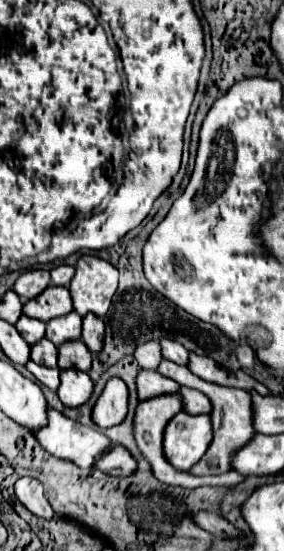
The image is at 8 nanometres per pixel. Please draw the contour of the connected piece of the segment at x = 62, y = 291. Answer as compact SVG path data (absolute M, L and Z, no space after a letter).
M48 286L38 300L30 300L24 304L24 316L36 318L40 322L50 322L52 318L66 316L72 312L72 298L68 288Z

